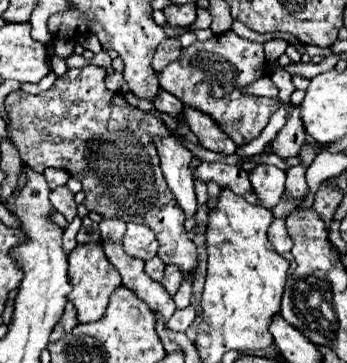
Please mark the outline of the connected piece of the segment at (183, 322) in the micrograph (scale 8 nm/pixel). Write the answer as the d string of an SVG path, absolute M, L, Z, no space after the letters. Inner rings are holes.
M187 306L183 310L175 310L175 314L169 318L167 326L171 330L175 330L175 332L185 332L191 326L193 320L195 320L195 308L193 306Z

